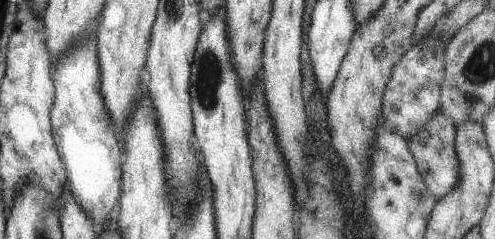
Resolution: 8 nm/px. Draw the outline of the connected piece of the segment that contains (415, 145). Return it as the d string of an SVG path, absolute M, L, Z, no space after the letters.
M439 110L433 113L433 117L427 121L427 125L423 125L423 129L419 129L413 137L406 141L409 153L411 153L413 161L415 161L427 191L437 201L447 195L455 187L455 183L459 181L459 161L455 157L453 137L455 137L453 123L447 121L447 115L443 115Z

